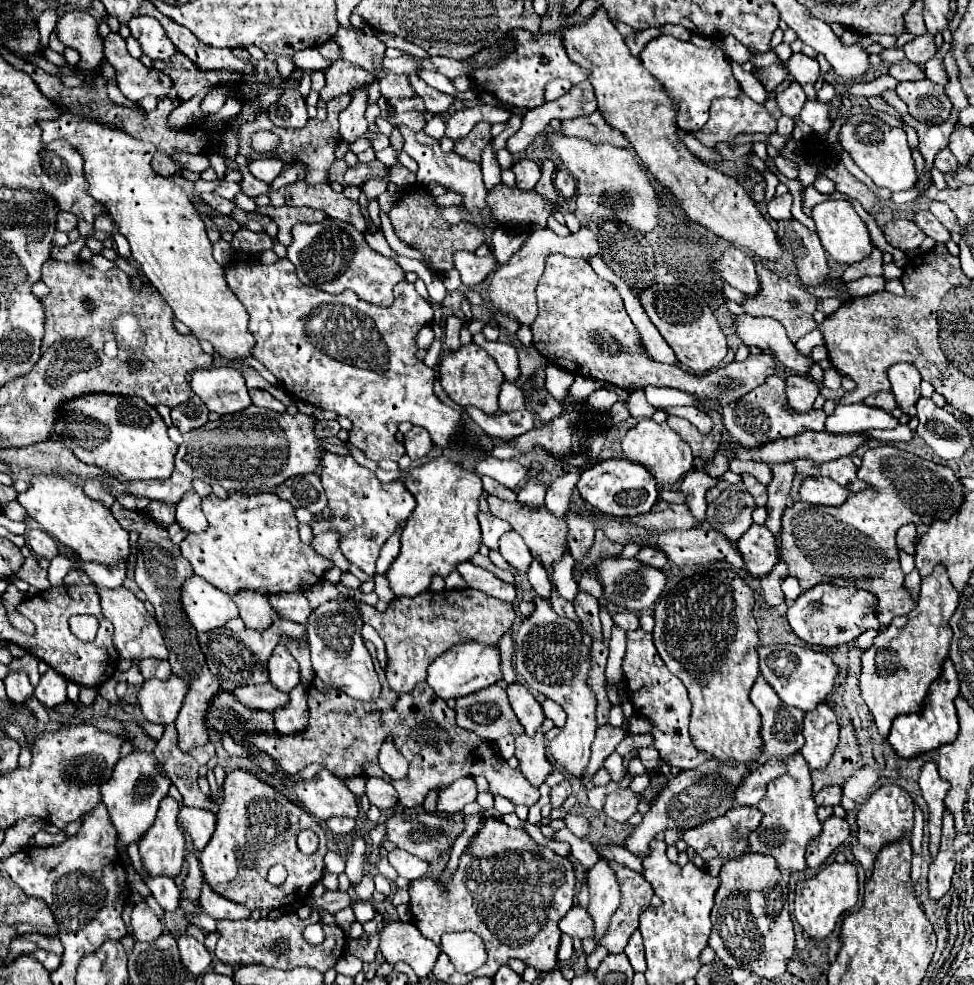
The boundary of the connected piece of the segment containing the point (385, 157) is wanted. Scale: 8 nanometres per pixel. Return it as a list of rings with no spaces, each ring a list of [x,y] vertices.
[[[387,147],[387,149],[379,151],[379,153],[377,153],[377,159],[379,159],[381,163],[385,163],[387,167],[393,167],[393,165],[399,163],[399,159],[397,159],[397,151],[395,151],[393,147]]]

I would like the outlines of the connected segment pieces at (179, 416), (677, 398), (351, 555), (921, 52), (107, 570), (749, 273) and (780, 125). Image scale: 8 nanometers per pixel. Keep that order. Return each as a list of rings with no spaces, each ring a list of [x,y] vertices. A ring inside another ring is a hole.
[[[195,395],[191,397],[187,403],[183,405],[177,405],[171,409],[171,419],[173,419],[173,425],[181,431],[181,433],[187,433],[187,431],[193,431],[193,429],[199,429],[203,423],[207,423],[207,407],[203,405],[203,401]]]
[[[645,387],[645,397],[649,403],[657,407],[669,407],[669,405],[695,405],[695,397],[687,395],[683,391],[671,389],[671,387]]]
[[[325,453],[321,467],[321,483],[327,491],[331,519],[313,521],[313,535],[325,531],[339,533],[339,549],[343,551],[347,561],[361,567],[367,575],[375,575],[375,561],[379,557],[379,549],[397,531],[397,525],[407,521],[407,517],[416,507],[416,501],[401,481],[381,483],[375,473],[361,467],[351,455],[343,457],[335,453]],[[369,533],[377,533],[377,537],[367,541]]]
[[[921,35],[915,38],[915,41],[909,41],[903,46],[905,56],[909,61],[915,64],[925,64],[935,53],[935,43],[933,43],[933,37],[931,35]],[[909,45],[913,45],[913,51],[909,49]],[[913,53],[913,57],[911,57]]]
[[[73,553],[73,559],[83,567],[83,571],[87,573],[87,577],[91,579],[93,585],[97,587],[107,587],[107,589],[115,589],[123,585],[125,579],[125,567],[117,565],[117,567],[103,567],[97,563],[83,563],[79,561],[79,557]]]
[[[729,247],[721,257],[721,277],[735,289],[755,295],[759,291],[757,269],[747,251],[739,251],[737,247]]]
[[[781,117],[777,121],[777,135],[785,137],[785,143],[789,143],[793,139],[793,119],[791,117]]]

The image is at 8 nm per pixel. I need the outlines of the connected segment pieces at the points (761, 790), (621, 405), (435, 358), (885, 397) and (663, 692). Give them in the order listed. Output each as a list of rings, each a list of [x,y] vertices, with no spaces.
[[[777,761],[777,763],[759,765],[739,785],[735,793],[737,803],[739,805],[757,805],[767,791],[767,783],[771,783],[771,779],[779,779],[779,775],[783,775],[783,763]]]
[[[607,384],[606,389],[609,389],[609,391],[615,391],[617,395],[619,395],[619,401],[607,411],[607,415],[609,415],[609,423],[613,425],[613,423],[619,423],[619,421],[625,421],[625,419],[629,419],[631,415],[629,415],[629,411],[625,409],[625,399],[627,399],[627,393],[625,393],[624,390],[621,388],[618,388],[614,385]]]
[[[434,339],[431,347],[429,348],[425,356],[424,363],[429,367],[434,368],[439,361],[439,357],[442,351],[443,351],[442,341]]]
[[[883,391],[883,393],[875,393],[875,395],[869,395],[865,399],[865,403],[873,405],[873,407],[881,407],[885,411],[893,411],[895,409],[895,395],[893,391]]]
[[[643,629],[627,633],[627,653],[623,657],[623,675],[625,675],[625,681],[629,683],[627,695],[629,695],[629,701],[633,703],[635,713],[645,717],[651,723],[653,745],[659,751],[661,759],[679,769],[693,769],[701,765],[707,759],[707,755],[703,755],[703,751],[695,751],[687,731],[692,707],[687,689],[665,667],[663,659],[659,657],[653,645],[651,633],[645,633]]]

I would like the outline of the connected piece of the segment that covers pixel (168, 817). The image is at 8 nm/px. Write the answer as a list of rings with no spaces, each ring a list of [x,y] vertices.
[[[167,795],[159,805],[153,827],[139,841],[139,853],[151,877],[173,877],[181,871],[185,859],[185,837],[177,823],[177,813],[179,803]]]

